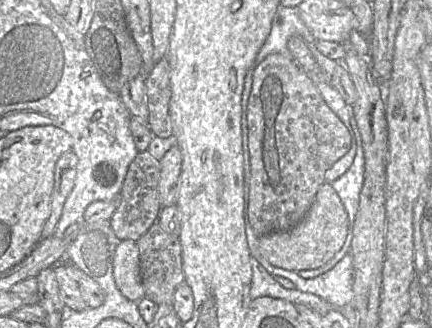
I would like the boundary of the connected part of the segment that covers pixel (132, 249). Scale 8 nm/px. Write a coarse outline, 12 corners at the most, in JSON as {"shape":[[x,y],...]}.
{"shape":[[137,241],[119,242],[116,286],[128,300],[145,297]]}

